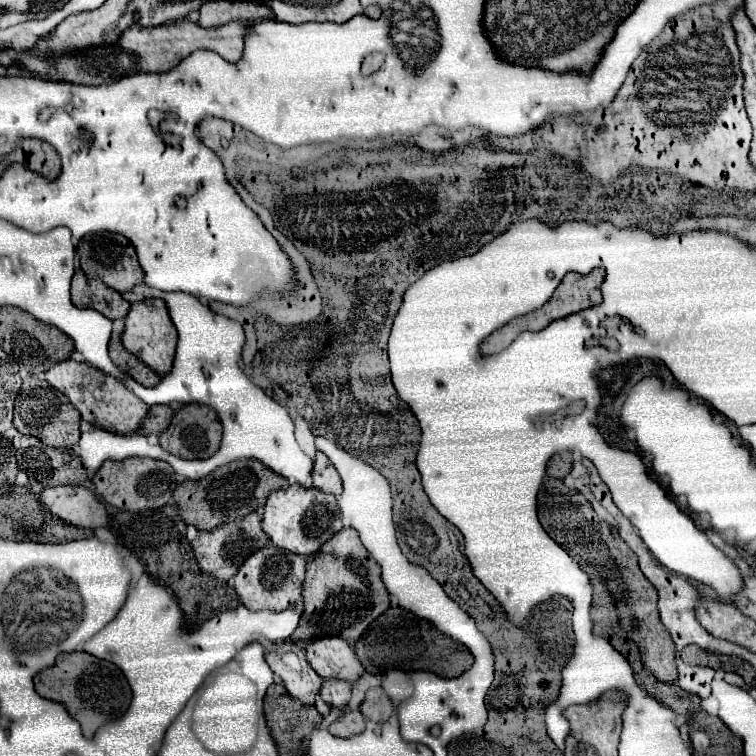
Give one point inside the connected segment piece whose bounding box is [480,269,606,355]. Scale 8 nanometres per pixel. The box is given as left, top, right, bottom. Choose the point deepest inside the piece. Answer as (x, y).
(573, 294)

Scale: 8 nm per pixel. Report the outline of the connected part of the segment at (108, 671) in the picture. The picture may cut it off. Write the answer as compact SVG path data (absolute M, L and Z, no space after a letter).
M78 651L60 655L54 667L44 669L40 675L36 675L36 691L44 699L62 703L70 717L74 717L82 725L82 731L88 739L92 739L102 725L120 719L130 705L130 689L120 669L108 661Z

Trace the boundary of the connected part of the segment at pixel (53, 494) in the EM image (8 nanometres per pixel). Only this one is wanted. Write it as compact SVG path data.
M64 485L64 487L46 487L40 493L40 503L48 507L58 519L82 527L98 529L108 527L108 511L96 499L96 495L82 485Z

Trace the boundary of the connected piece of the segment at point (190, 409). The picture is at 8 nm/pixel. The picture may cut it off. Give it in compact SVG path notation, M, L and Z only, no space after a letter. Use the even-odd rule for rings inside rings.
M186 405L176 411L172 425L160 433L162 447L182 459L208 459L222 441L222 423L218 439L218 415L204 405Z

